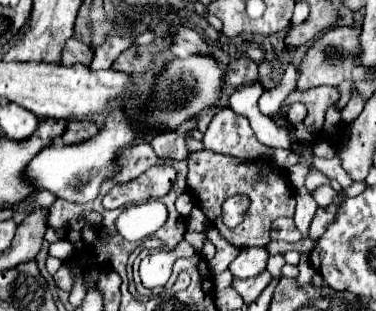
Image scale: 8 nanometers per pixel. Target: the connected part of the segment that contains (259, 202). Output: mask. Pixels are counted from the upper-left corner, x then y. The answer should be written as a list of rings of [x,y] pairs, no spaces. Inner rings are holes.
[[[248,195],[252,205],[244,221],[228,229],[222,223],[222,211],[216,211],[216,229],[220,235],[238,249],[244,247],[264,247],[270,241],[270,225],[278,217],[292,217],[292,199],[280,199],[280,195]]]

